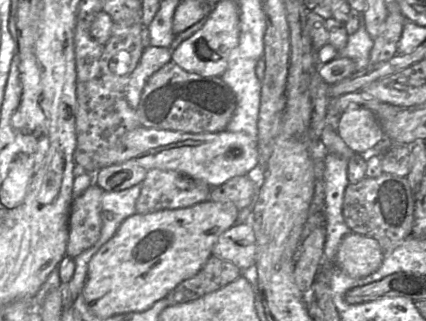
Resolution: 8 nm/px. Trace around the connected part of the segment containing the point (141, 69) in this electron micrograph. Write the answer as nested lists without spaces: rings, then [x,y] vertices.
[[[152,45],[144,48],[125,90],[126,99],[132,108],[137,108],[142,91],[150,76],[171,60],[172,55],[169,48]]]

